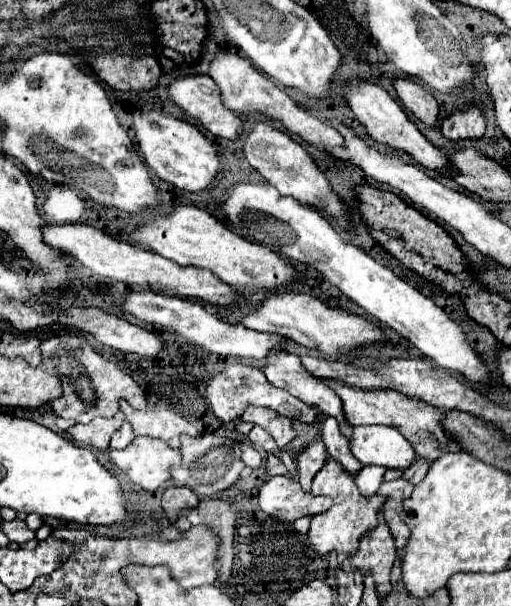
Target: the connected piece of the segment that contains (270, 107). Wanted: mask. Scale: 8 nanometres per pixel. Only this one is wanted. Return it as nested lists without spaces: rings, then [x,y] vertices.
[[[217,52],[209,64],[207,74],[219,86],[219,92],[221,92],[219,96],[221,96],[223,104],[227,104],[229,110],[247,112],[247,114],[249,112],[267,114],[267,116],[283,122],[287,132],[301,136],[305,142],[315,144],[319,150],[329,150],[335,144],[343,144],[343,140],[341,140],[343,136],[339,136],[339,132],[335,132],[333,128],[325,126],[323,122],[319,122],[313,116],[309,116],[307,112],[303,112],[279,86],[275,86],[273,80],[269,80],[265,74],[259,74],[247,58],[241,58],[239,54],[231,54],[231,52]]]

